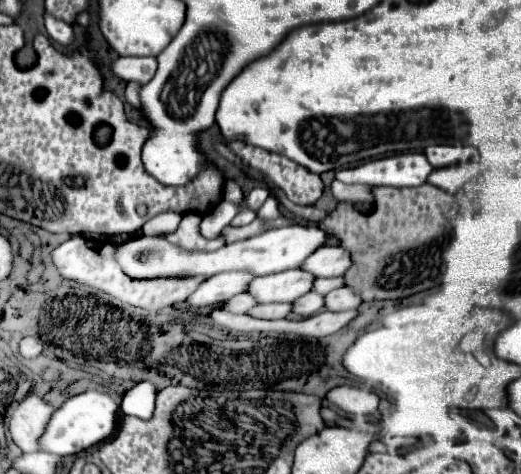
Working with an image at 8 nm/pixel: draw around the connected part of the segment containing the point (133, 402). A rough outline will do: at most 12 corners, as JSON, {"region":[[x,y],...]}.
{"region":[[141,381],[125,393],[123,415],[151,419],[157,387]]}

